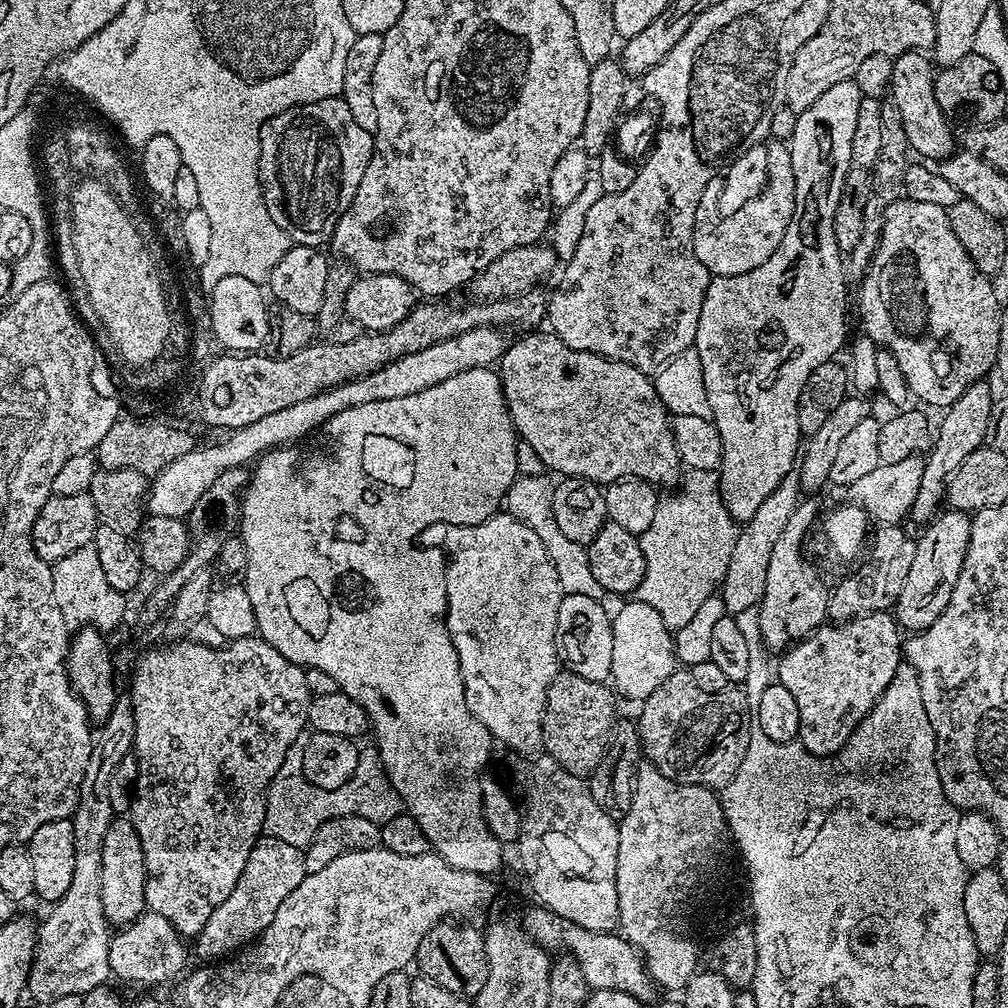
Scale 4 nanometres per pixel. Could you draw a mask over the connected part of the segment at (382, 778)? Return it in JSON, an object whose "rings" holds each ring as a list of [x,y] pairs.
{"rings":[[[376,747],[360,748],[358,766],[354,774],[341,788],[334,790],[314,786],[304,777],[303,757],[304,753],[300,748],[296,748],[296,752],[292,752],[292,760],[284,760],[278,774],[270,782],[264,811],[263,835],[282,838],[282,842],[290,842],[290,846],[303,850],[308,847],[314,834],[318,834],[318,826],[322,826],[322,822],[330,822],[330,818],[361,816],[381,825],[390,818],[401,815],[400,794],[398,790],[394,790]]]}

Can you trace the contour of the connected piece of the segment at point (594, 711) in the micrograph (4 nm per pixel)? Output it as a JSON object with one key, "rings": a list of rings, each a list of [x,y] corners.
{"rings":[[[567,670],[557,672],[548,687],[543,751],[570,774],[581,778],[591,777],[592,771],[602,762],[618,719],[615,699],[617,697],[607,683],[582,678],[582,674]]]}

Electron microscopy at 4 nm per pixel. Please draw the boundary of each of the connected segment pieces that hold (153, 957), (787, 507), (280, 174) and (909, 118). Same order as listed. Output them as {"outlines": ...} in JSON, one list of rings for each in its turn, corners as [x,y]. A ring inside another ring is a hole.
{"outlines":[[[[145,911],[138,919],[133,920],[117,932],[119,932],[117,935],[115,933],[109,939],[110,966],[112,976],[115,979],[120,978],[126,982],[136,982],[138,984],[162,984],[170,981],[172,977],[178,975],[185,968],[188,952],[190,956],[189,947],[187,950],[182,934],[162,914]]],[[[794,466],[786,472],[786,477],[775,487],[758,510],[754,512],[753,518],[748,520],[743,528],[737,533],[734,551],[730,556],[730,564],[724,581],[720,587],[720,595],[724,602],[724,609],[729,615],[737,615],[744,610],[755,608],[764,597],[766,586],[766,575],[770,564],[770,551],[778,542],[778,537],[785,529],[790,514],[799,504],[802,489],[800,487],[801,474],[799,467]]],[[[321,96],[314,102],[300,104],[264,123],[264,130],[260,133],[260,182],[268,207],[273,210],[284,207],[289,220],[287,223],[296,227],[287,229],[293,245],[320,248],[331,241],[337,218],[346,214],[350,202],[354,202],[358,194],[362,174],[366,174],[373,151],[373,133],[358,126],[350,106],[346,106],[340,96]]],[[[923,51],[903,52],[895,57],[890,85],[891,103],[900,112],[902,124],[906,130],[908,147],[917,157],[928,162],[947,160],[957,151],[956,136],[948,125],[946,109],[940,102],[934,79],[934,64]],[[933,68],[933,72],[932,72]],[[933,160],[933,161],[932,161]]]]}

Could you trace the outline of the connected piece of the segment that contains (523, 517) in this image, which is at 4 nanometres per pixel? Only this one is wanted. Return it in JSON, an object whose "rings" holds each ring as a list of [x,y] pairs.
{"rings":[[[517,475],[516,480],[510,486],[506,497],[506,511],[521,520],[546,546],[546,554],[550,554],[550,562],[554,562],[554,570],[558,570],[558,582],[566,594],[586,594],[590,598],[600,600],[605,595],[602,586],[598,586],[598,581],[594,579],[594,574],[590,571],[590,558],[587,547],[562,534],[558,528],[558,522],[554,520],[554,494],[556,484],[553,477],[548,476],[524,476]]]}

